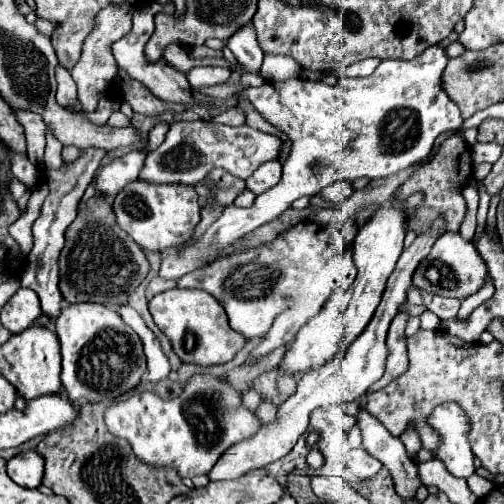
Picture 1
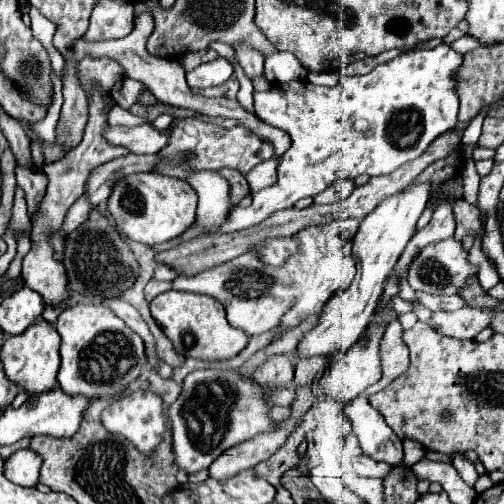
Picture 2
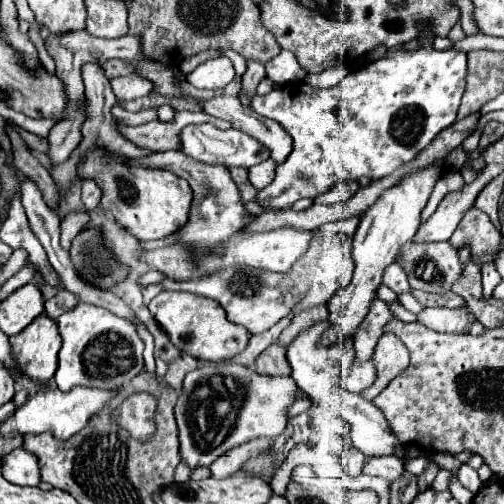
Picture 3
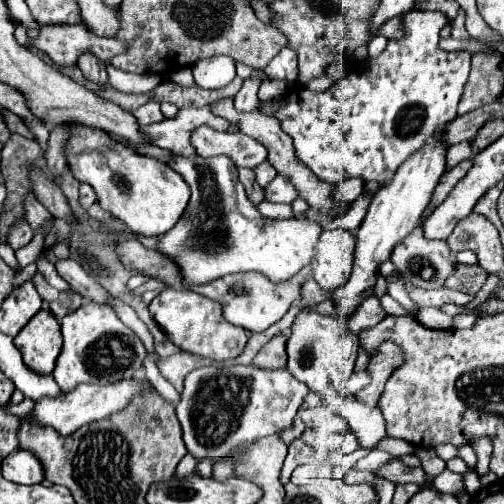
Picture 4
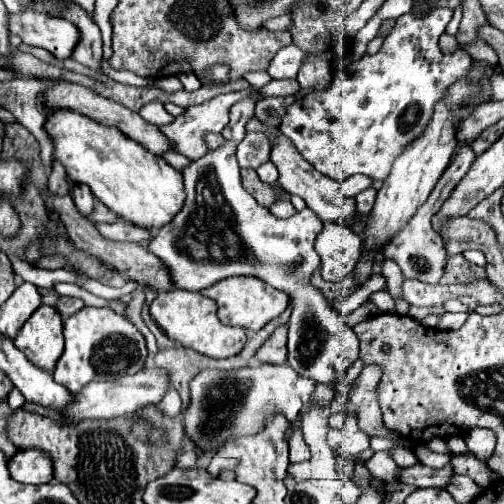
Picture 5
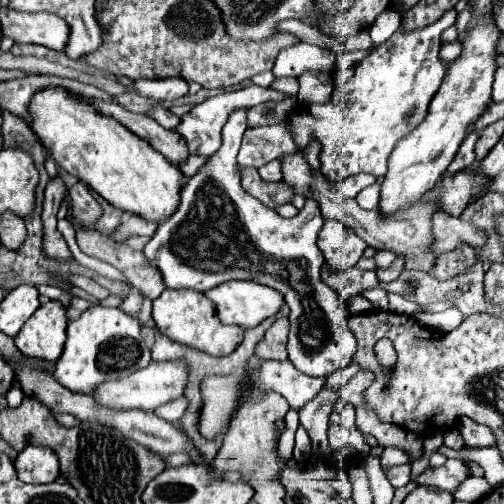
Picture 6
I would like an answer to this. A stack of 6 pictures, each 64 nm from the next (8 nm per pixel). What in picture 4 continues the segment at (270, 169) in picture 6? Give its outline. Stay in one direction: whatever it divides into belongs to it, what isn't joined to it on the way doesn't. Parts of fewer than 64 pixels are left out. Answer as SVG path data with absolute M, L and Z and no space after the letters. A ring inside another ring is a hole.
M268 160L262 162L254 172L256 172L256 182L258 182L262 188L276 178L276 170L274 170L274 166L272 166Z

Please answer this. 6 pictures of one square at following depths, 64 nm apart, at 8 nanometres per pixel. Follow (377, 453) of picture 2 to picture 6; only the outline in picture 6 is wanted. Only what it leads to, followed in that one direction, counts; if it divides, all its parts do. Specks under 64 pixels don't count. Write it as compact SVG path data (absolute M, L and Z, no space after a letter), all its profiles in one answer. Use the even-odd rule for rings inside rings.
M236 110L222 128L224 142L220 150L212 154L208 164L202 166L200 172L186 182L178 210L164 222L164 240L150 240L142 250L144 258L148 260L148 264L160 270L166 288L192 288L198 292L208 292L228 280L256 280L258 284L278 290L290 308L290 362L308 376L328 376L330 372L346 368L350 364L356 352L356 340L346 324L350 312L344 300L340 300L340 296L336 296L336 292L332 292L332 288L328 288L320 276L320 268L324 264L324 256L320 256L320 250L316 248L318 232L324 226L320 206L312 198L312 192L308 192L300 214L294 218L282 218L276 210L260 204L260 200L246 194L240 186L236 164L236 154L244 130L246 110Z

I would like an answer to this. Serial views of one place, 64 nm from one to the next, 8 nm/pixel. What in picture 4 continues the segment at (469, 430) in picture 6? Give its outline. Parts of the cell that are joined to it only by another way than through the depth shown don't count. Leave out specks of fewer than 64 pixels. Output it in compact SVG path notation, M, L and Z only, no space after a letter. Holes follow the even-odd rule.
M476 440L476 444L472 444L476 456L478 456L478 464L476 470L480 474L488 472L488 462L490 462L490 454L492 454L492 440Z

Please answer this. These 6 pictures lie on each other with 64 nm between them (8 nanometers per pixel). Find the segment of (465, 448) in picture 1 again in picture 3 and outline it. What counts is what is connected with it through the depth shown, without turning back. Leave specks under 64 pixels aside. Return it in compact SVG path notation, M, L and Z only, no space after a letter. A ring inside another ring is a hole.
M462 464L462 468L460 468L460 482L462 482L464 488L468 488L468 490L474 492L474 494L476 494L476 492L480 490L480 486L482 486L476 470L472 470L468 464Z

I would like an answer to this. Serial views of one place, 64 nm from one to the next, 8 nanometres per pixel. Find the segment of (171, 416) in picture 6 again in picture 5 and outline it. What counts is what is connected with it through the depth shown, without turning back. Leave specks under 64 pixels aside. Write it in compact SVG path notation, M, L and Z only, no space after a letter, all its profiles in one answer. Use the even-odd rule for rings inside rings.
M170 390L170 392L162 398L162 402L158 404L158 408L160 408L160 412L166 414L166 416L178 416L178 414L180 414L180 408L182 408L182 400L180 400L178 392L176 392L176 390Z

